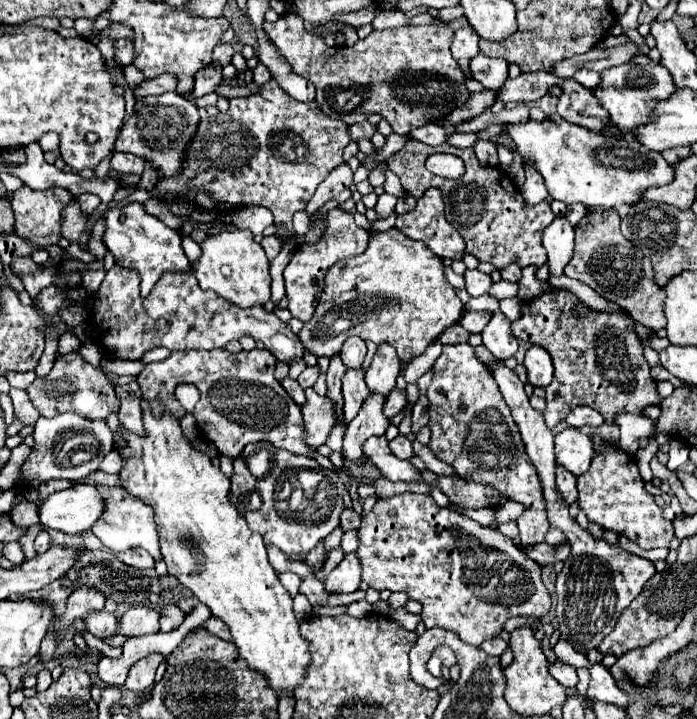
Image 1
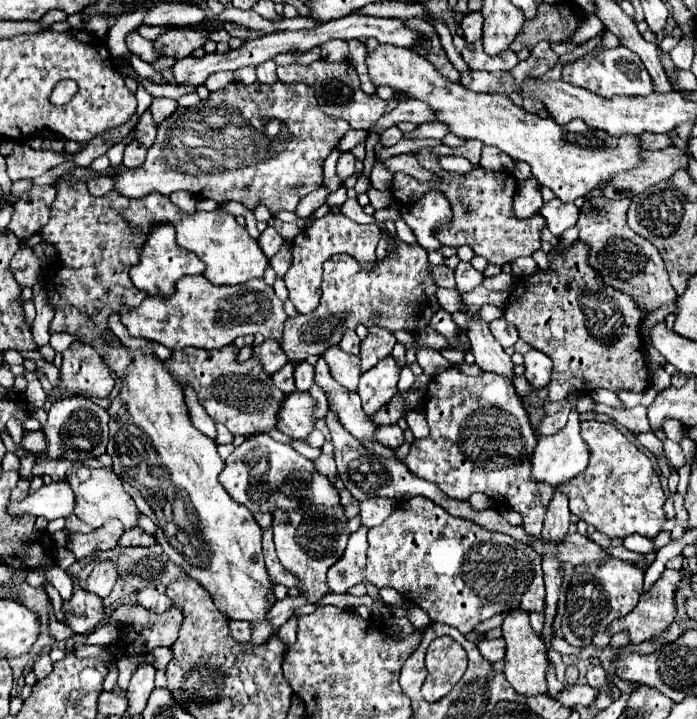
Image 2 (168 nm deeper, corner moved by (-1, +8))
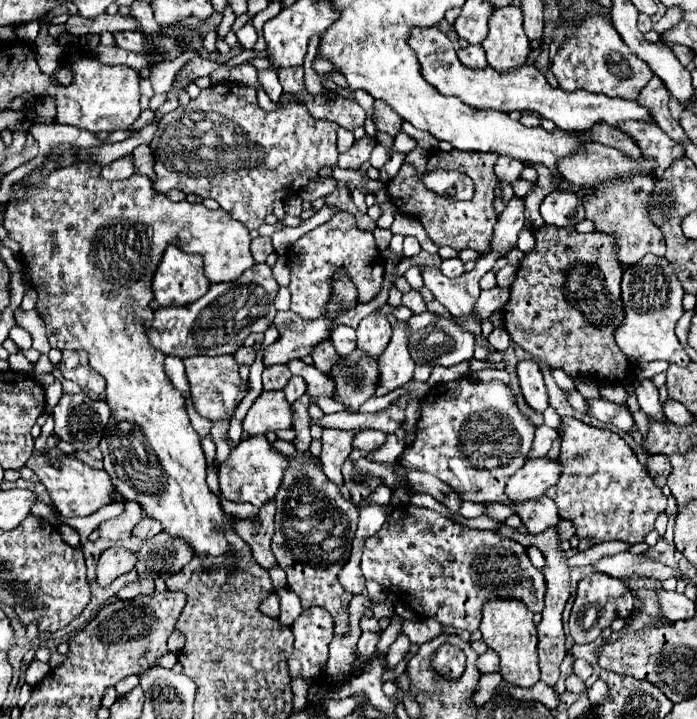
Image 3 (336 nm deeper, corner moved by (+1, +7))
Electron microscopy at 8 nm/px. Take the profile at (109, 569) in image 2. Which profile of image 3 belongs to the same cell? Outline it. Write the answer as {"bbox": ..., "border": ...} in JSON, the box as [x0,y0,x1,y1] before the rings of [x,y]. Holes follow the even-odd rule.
{"bbox":[96,548,136,588],"border":[[[126,548],[104,550],[96,564],[96,584],[100,588],[108,588],[118,576],[130,572],[134,564],[136,564],[136,556]]]}

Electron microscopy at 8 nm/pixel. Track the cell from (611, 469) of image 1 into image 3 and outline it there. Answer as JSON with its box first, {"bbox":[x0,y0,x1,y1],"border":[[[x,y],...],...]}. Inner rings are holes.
{"bbox":[546,418,666,544],"border":[[[562,418],[562,450],[558,460],[564,464],[564,472],[556,486],[548,488],[546,496],[558,506],[560,518],[568,518],[576,524],[576,534],[580,538],[592,536],[598,542],[624,540],[630,544],[642,542],[646,534],[654,528],[656,516],[666,510],[666,496],[656,486],[648,470],[640,464],[634,450],[614,432],[606,428],[594,428],[576,418]]]}

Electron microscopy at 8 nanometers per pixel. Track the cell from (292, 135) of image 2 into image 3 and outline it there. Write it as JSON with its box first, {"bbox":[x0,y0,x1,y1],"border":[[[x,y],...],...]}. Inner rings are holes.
{"bbox":[150,82,338,230],"border":[[[220,82],[220,84],[214,84],[206,90],[200,92],[198,98],[190,100],[186,106],[178,106],[176,112],[164,116],[164,120],[160,122],[160,128],[156,132],[156,138],[152,138],[150,142],[150,148],[152,148],[152,154],[154,154],[154,172],[156,172],[156,180],[154,180],[154,190],[158,192],[170,192],[172,188],[176,190],[182,190],[184,194],[196,194],[196,196],[202,196],[202,198],[212,198],[220,204],[222,210],[226,210],[234,220],[240,220],[248,230],[256,230],[264,218],[268,214],[272,214],[272,208],[274,208],[274,202],[280,198],[280,200],[286,200],[288,196],[292,194],[300,194],[310,180],[314,180],[318,176],[318,170],[324,168],[324,166],[336,166],[336,158],[338,158],[338,152],[336,152],[336,132],[338,132],[338,124],[332,124],[332,122],[326,122],[326,120],[316,120],[310,116],[308,108],[304,102],[296,102],[296,98],[292,94],[282,94],[280,102],[278,102],[278,108],[272,110],[272,112],[266,112],[258,106],[258,100],[256,100],[256,90],[252,86],[242,86],[238,82]]]}

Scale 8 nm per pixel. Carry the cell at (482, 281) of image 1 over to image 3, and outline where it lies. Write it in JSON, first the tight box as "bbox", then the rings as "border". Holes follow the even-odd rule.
{"bbox":[442,258,464,278],"border":[[[450,258],[450,260],[442,260],[442,274],[446,274],[448,278],[458,278],[464,274],[464,262],[460,258]]]}

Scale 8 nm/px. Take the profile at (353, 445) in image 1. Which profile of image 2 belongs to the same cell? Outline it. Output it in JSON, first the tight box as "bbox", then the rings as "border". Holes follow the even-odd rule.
{"bbox":[358,355,402,415],"border":[[[390,355],[388,359],[382,359],[376,367],[362,373],[358,395],[362,397],[362,409],[366,415],[376,413],[382,405],[386,405],[398,391],[398,379],[400,379],[402,367],[398,361]]]}

